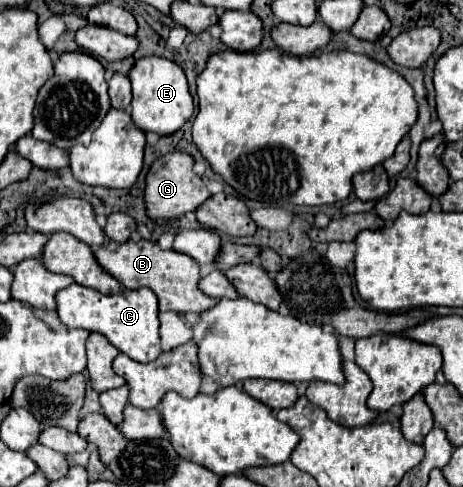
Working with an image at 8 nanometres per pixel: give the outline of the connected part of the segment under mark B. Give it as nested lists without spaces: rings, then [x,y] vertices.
[[[131,239],[125,243],[109,241],[103,249],[95,251],[97,263],[113,275],[125,289],[139,289],[139,287],[149,287],[159,299],[159,309],[161,311],[175,311],[175,313],[187,313],[187,311],[207,311],[215,305],[211,297],[199,291],[197,283],[201,279],[199,275],[199,265],[189,259],[187,255],[181,255],[177,251],[163,251],[157,243],[153,241],[137,241],[133,243]]]

